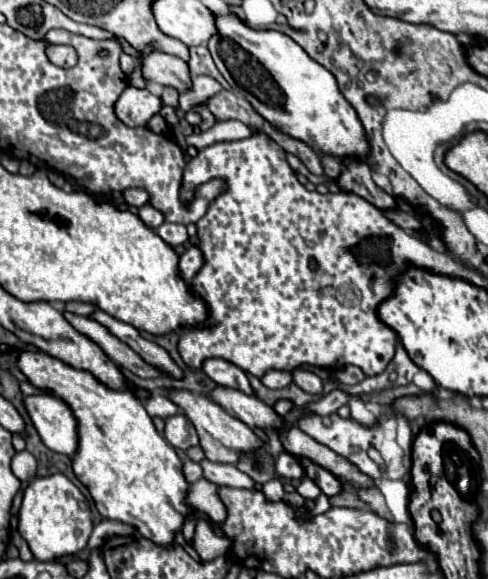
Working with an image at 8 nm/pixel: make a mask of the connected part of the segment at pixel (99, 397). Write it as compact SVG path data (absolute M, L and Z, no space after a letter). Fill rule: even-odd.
M29 349L17 351L17 367L33 387L63 399L73 411L77 419L73 473L89 489L97 511L105 519L133 525L145 539L171 545L175 531L181 531L185 513L189 513L183 505L187 481L177 451L155 429L153 419L133 391L113 391L91 373Z

